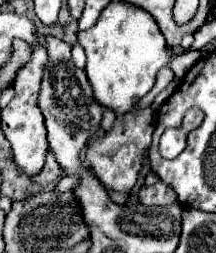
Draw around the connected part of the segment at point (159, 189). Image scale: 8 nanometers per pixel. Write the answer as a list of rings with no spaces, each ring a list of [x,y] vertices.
[[[156,182],[152,188],[144,186],[140,190],[140,200],[148,206],[168,206],[168,204],[178,204],[176,192],[170,186],[164,186],[162,182]]]

